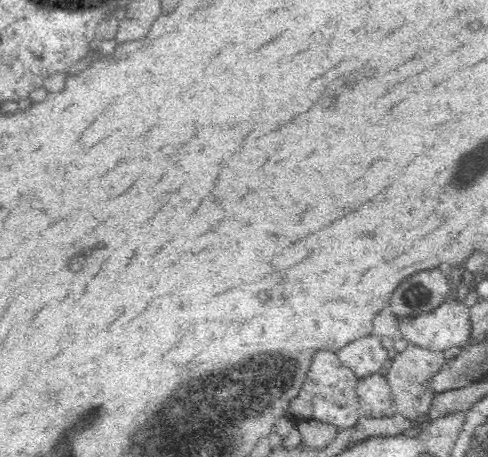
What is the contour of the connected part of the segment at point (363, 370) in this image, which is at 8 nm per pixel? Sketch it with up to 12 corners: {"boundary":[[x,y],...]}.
{"boundary":[[376,335],[337,350],[361,379],[386,368],[393,352]]}

